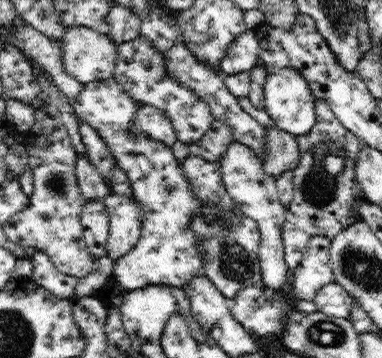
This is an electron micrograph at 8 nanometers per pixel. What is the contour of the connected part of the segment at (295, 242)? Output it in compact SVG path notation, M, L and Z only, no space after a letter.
M316 99L316 122L313 129L297 138L297 167L293 170L294 195L286 209L285 224L281 237L284 246L284 261L292 275L302 261L308 241L315 234L335 237L336 233L358 223L359 205L363 189L357 182L357 150L364 143L341 125L329 104Z

